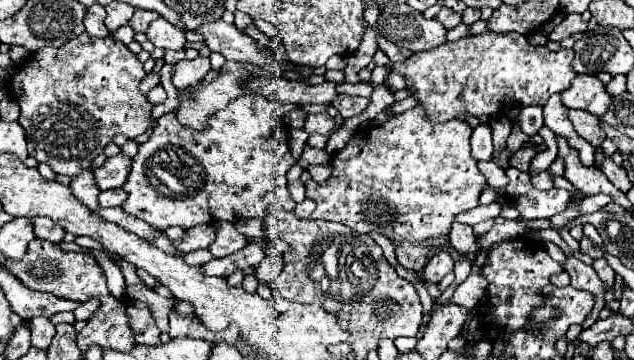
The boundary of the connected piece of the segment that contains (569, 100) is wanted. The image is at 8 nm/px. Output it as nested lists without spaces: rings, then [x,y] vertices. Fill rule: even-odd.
[[[580,74],[572,80],[572,86],[562,92],[562,104],[566,108],[580,108],[596,116],[604,116],[610,106],[610,96],[604,84],[596,76]]]

